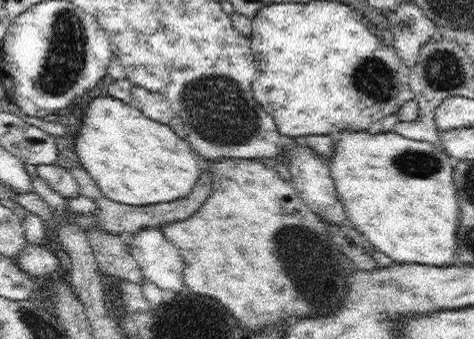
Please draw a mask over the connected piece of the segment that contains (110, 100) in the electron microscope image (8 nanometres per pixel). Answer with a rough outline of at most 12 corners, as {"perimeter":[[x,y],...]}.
{"perimeter":[[91,99],[74,148],[103,196],[183,199],[203,170],[168,123]]}

